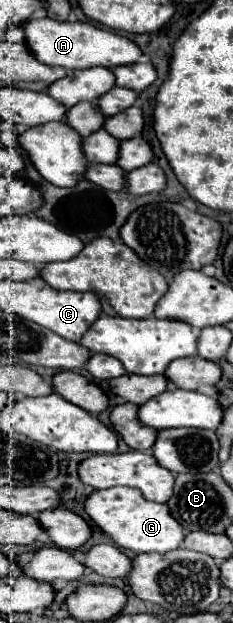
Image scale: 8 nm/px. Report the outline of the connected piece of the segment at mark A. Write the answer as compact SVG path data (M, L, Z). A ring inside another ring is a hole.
M43 17L43 19L31 19L23 25L27 35L27 45L31 53L37 57L37 61L53 67L63 67L67 70L89 69L89 67L119 67L119 65L133 65L143 61L143 53L131 39L117 35L113 31L95 27L85 21L75 23L59 23L55 19Z

